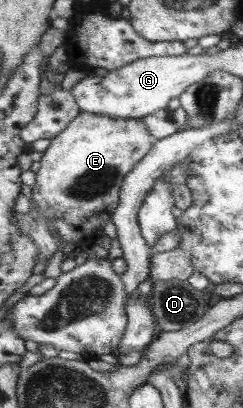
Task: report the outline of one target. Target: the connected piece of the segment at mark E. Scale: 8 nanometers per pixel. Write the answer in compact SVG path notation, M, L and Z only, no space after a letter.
M83 111L64 133L52 140L40 161L42 167L36 174L36 183L32 188L31 201L34 209L31 208L28 213L16 212L16 222L38 245L39 263L55 258L57 253L57 238L53 238L51 231L47 228L47 220L56 229L62 246L71 242L85 249L87 246L98 244L99 228L102 229L107 221L113 223L113 212L120 206L121 189L127 174L131 173L152 151L155 143L156 140L152 138L147 125L141 119L113 119L113 117L93 115Z

